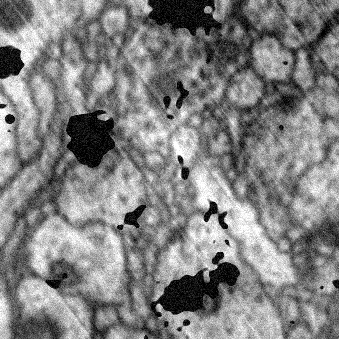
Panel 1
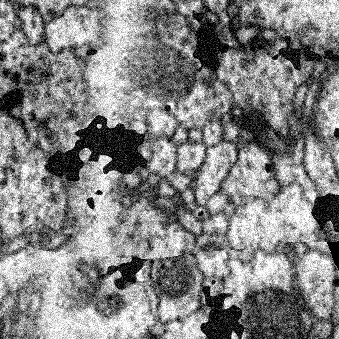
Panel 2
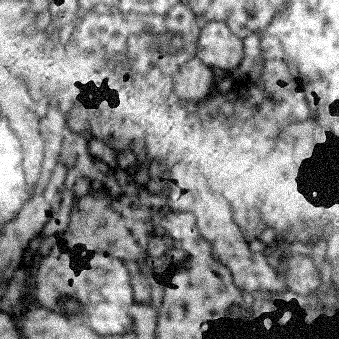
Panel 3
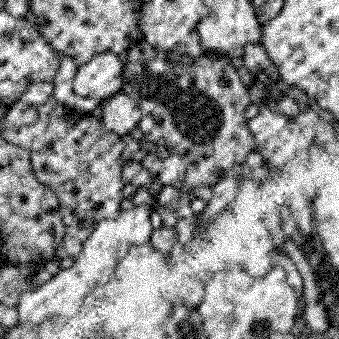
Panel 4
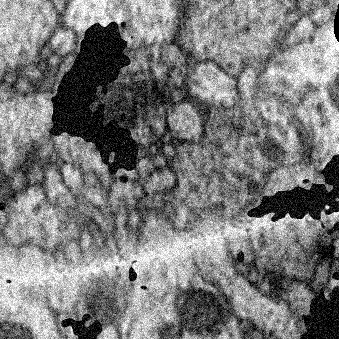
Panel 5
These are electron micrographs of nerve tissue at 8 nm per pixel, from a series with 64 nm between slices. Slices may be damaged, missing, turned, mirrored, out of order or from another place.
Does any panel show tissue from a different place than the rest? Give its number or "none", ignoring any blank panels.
none

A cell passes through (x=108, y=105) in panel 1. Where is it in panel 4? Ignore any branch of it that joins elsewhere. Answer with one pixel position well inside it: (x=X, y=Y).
(x=254, y=168)

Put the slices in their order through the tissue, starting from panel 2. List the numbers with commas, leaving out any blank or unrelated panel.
2, 5, 4, 3, 1

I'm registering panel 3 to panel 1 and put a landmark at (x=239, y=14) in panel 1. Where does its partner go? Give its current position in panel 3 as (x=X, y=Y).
(x=188, y=3)

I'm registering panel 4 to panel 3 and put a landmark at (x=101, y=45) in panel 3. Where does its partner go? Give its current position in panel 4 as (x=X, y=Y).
(x=214, y=89)

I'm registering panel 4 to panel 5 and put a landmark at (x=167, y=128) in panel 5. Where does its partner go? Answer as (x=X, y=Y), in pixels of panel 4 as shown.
(x=138, y=125)

